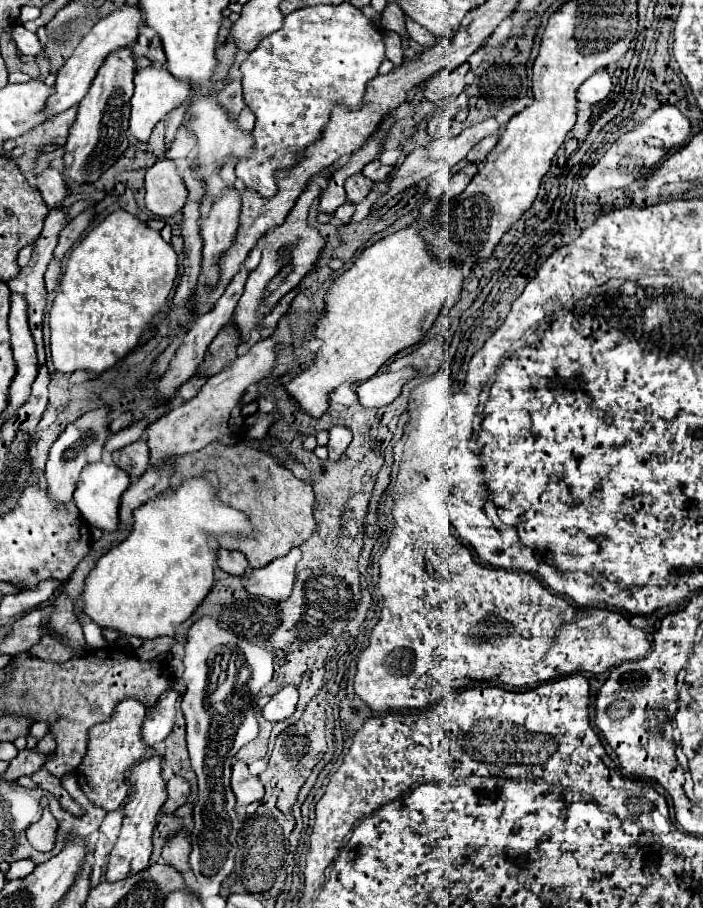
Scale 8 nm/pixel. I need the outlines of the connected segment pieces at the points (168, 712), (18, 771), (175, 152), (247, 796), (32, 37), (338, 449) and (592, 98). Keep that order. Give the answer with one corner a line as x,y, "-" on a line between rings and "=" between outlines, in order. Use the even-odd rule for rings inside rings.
165,690
155,706
147,708
147,716
141,724
141,740
145,746
153,746
167,738
175,724
175,702
179,694
177,690
=
23,750
17,754
17,758
13,758
9,762
7,772
1,774
3,782
15,782
21,776
31,776
37,770
41,770
45,764
45,760
41,760
41,754
37,754
37,750
=
181,125
178,128
171,149
167,152
167,157
172,159
186,158
197,146
196,138
192,133
188,133
186,127
=
235,762
233,764
231,788
237,796
237,808
239,806
249,806
251,802
257,802
257,800
263,798
263,786
261,786
259,778
249,774
245,762
=
21,24
13,26
13,32
11,32
11,34
13,34
13,40
15,40
15,44
17,44
17,48
19,48
21,54
37,56
37,54
43,52
43,46
41,46
37,34
35,34
35,32
29,32
29,30
23,28
-
37,48
41,48
41,52
37,52
=
335,426
331,432
329,432
331,440
329,440
329,460
335,462
341,458
341,454
347,450
347,446
351,444
351,430
345,428
345,426
=
603,68
603,70
597,70
593,76
589,76
577,90
577,100
581,104
587,104
587,106
593,106
597,102
601,102
603,98
609,96
611,92
611,76
609,72

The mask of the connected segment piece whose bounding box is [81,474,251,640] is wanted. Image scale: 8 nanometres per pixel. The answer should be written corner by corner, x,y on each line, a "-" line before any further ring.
205,474
203,478
183,482
183,486
173,494
163,494
161,498
155,498
153,502
137,508
133,512
135,522
129,538
103,554
91,570
89,578
85,578
81,594
83,614
89,616
99,628
117,630
121,636
127,638
175,638
177,626
195,612
195,608
205,600
215,582
215,550
219,546
213,534
247,534
251,530
251,522
239,510
225,506
215,496
215,492
217,476

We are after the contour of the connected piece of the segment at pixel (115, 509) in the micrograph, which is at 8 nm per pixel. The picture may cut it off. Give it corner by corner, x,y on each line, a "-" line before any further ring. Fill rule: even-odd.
95,462
95,464
89,464
83,474
81,474
81,480
77,484
77,490
73,494
73,500
77,504
77,508
81,510
83,518
99,528
99,530
105,530
105,532
113,532
117,530
117,524
119,524
119,504
121,504
121,494
129,488
131,480
129,476
119,470
115,464
105,464
105,462

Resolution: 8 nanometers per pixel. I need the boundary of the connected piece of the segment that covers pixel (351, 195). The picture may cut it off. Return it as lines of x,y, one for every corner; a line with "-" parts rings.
361,172
359,174
353,174
347,182
345,182
345,190
347,190
347,200
353,202
353,204
359,204
367,192
371,190
373,182
369,182
367,176
363,176

